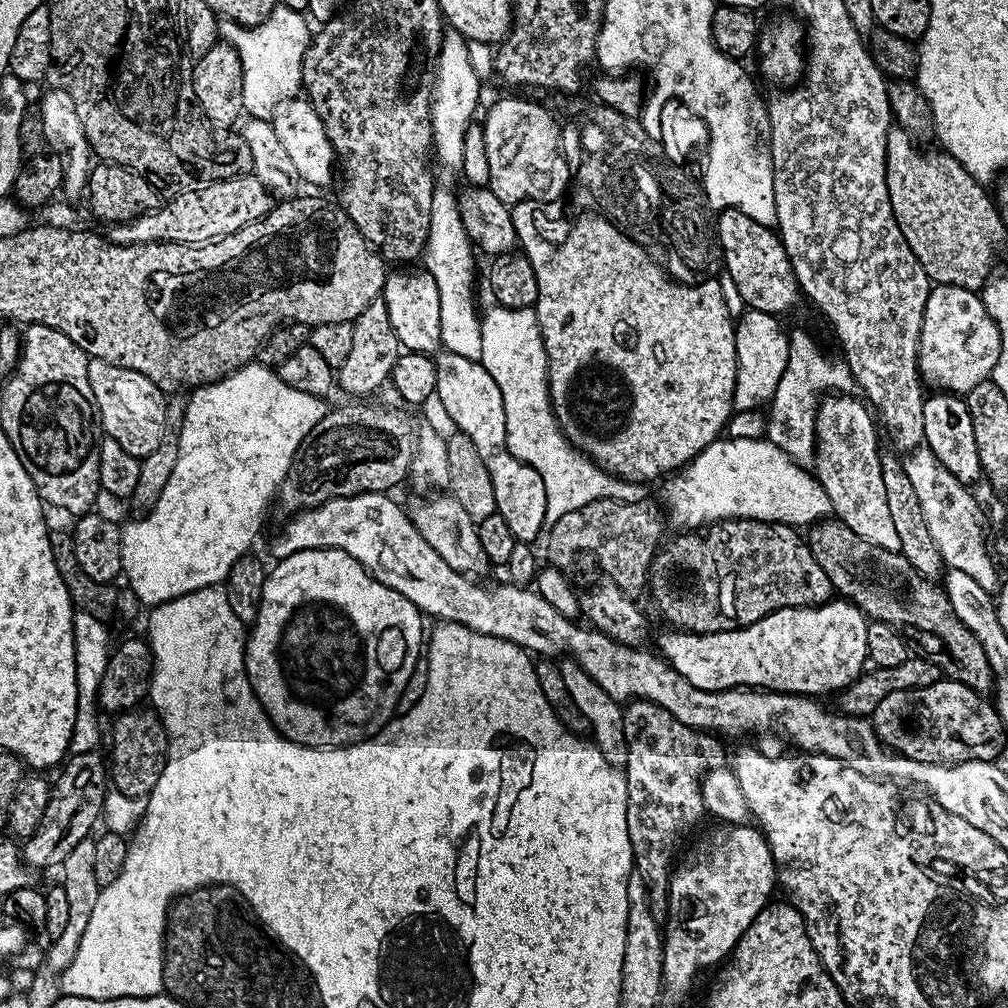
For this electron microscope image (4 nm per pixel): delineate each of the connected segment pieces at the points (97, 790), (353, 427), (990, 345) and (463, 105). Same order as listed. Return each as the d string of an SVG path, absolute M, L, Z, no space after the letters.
M99 751L73 753L61 767L58 778L53 779L50 802L46 802L46 814L32 836L22 844L22 855L33 869L60 866L78 842L93 835L92 827L98 824L104 810L104 793L110 776L108 764Z
M348 402L345 408L333 407L324 415L322 422L306 434L296 451L296 457L288 468L278 489L278 500L291 510L317 508L339 496L357 496L359 492L387 493L388 488L407 481L414 455L414 428L412 420L404 412L383 412L380 408L367 408L364 402Z
M937 284L928 293L926 310L920 331L920 378L929 389L953 394L966 394L989 379L1000 357L1000 331L990 318L983 299L973 289L949 284Z
M445 31L440 57L436 63L436 85L432 91L432 146L448 168L464 167L466 130L474 123L472 116L480 104L480 76L468 53L469 41L461 32Z

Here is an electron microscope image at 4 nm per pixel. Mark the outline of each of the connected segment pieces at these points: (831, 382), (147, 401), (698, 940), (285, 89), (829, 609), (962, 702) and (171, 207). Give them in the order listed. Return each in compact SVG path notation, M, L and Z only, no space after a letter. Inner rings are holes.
M793 331L788 346L786 370L783 371L782 378L779 379L778 386L775 388L775 394L768 404L770 414L765 432L766 439L772 445L778 446L800 467L813 467L815 465L816 416L820 405L820 397L817 397L822 392L823 394L835 392L837 395L851 395L856 389L856 380L843 359L827 360L816 341L811 340L804 332Z
M89 359L88 381L90 390L94 390L98 424L104 436L114 438L114 442L118 442L126 454L141 458L148 456L150 450L158 450L168 417L168 400L162 389L154 386L150 378L105 360Z
M720 826L701 848L694 849L668 882L668 918L662 924L663 991L684 996L691 990L700 968L727 961L742 934L769 903L768 895L776 883L776 864L759 827Z
M278 4L267 18L254 27L235 23L232 20L217 21L217 37L226 44L231 44L238 50L243 68L243 106L244 112L253 118L271 119L273 110L282 101L295 99L303 89L303 68L306 50L311 44L312 30L309 19L301 12L290 10L283 4Z
M833 598L815 608L783 608L771 612L766 618L745 628L729 632L685 632L667 630L657 638L659 655L667 660L679 676L686 678L690 686L707 692L729 690L767 690L790 692L794 696L820 698L823 692L839 693L840 689L853 684L865 671L868 651L866 630L870 621L864 613L843 598Z
M941 678L925 688L898 690L894 694L886 694L886 698L878 702L878 710L872 712L870 723L885 748L895 749L900 755L911 760L942 765L961 764L964 760L995 761L996 755L1004 748L1006 725L1000 721L995 707L984 700L987 699L981 693L970 690L970 686L951 678Z
M253 174L236 176L232 180L218 180L196 186L193 192L184 192L176 196L172 201L165 203L155 212L148 212L136 220L116 222L106 232L107 239L114 244L158 244L167 242L170 244L207 244L218 240L222 236L229 236L238 230L242 230L247 224L261 220L265 214L271 212L274 207L274 197L268 188Z

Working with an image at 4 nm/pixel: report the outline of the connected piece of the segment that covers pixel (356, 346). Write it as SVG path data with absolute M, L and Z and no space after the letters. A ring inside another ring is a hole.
M376 299L351 321L354 330L354 343L350 346L350 355L338 370L338 388L349 392L349 397L366 398L370 392L376 392L380 387L389 383L394 362L398 362L401 354L400 339L392 325L388 313L388 305L383 299Z

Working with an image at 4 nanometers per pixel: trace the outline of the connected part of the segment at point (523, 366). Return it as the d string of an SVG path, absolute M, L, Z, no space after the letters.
M492 306L488 313L483 313L480 333L482 354L479 361L490 378L498 382L498 390L502 390L502 402L506 410L506 442L510 454L538 470L546 486L545 525L559 525L570 514L570 510L578 510L586 506L586 502L617 500L627 506L649 499L650 493L644 489L647 487L643 483L617 480L564 437L556 415L552 413L546 346L532 308Z

